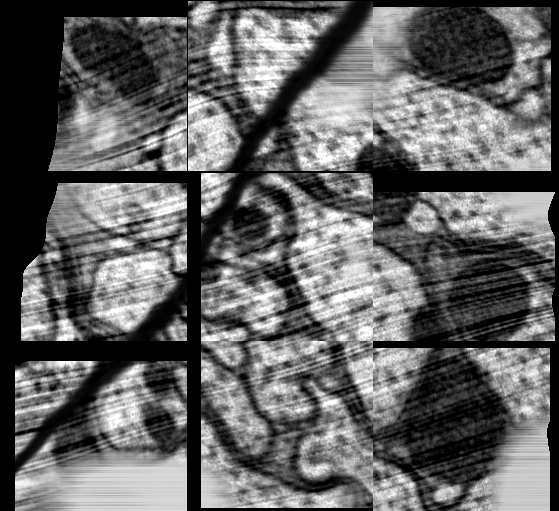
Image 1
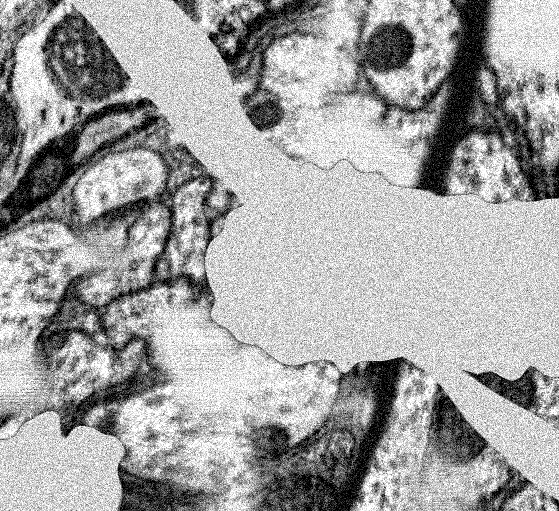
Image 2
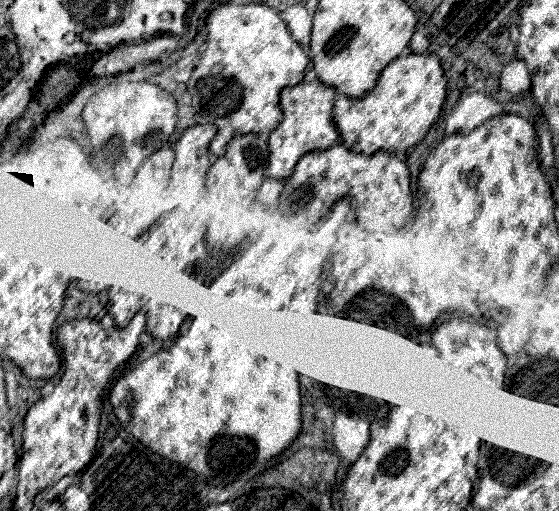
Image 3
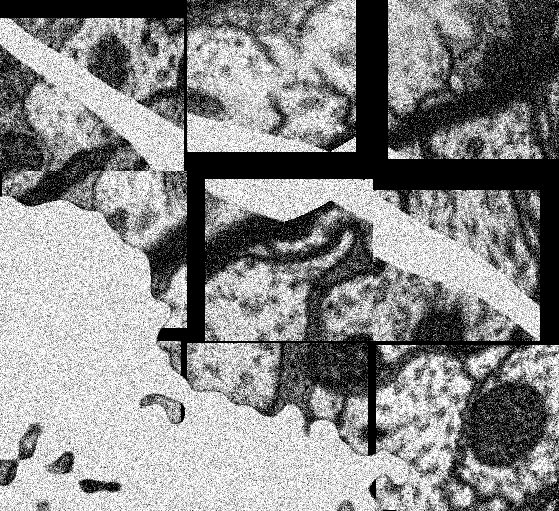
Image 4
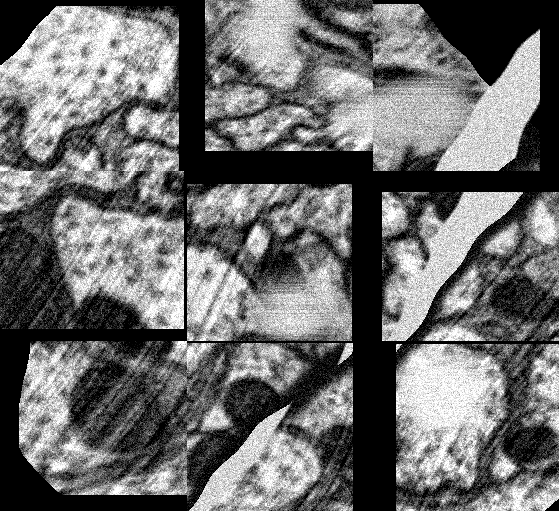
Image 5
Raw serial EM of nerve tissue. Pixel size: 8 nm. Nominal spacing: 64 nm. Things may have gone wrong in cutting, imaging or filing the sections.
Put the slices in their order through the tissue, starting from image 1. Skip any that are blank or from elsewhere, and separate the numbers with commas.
1, 4, 3, 2, 5

